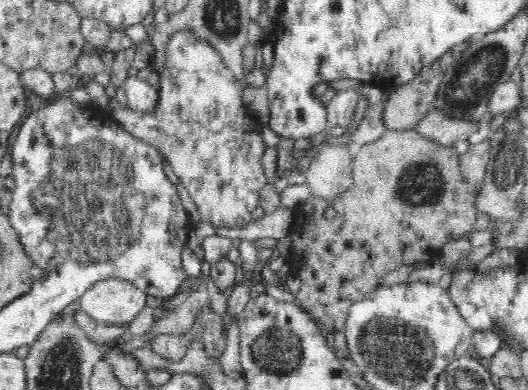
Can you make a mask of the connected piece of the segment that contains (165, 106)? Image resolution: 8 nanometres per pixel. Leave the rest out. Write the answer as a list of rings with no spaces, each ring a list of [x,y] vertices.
[[[181,31],[181,33],[175,33],[170,37],[166,45],[166,68],[159,72],[160,83],[159,87],[159,100],[155,111],[151,113],[135,112],[131,109],[116,108],[113,111],[113,120],[117,120],[131,135],[140,137],[149,143],[152,143],[157,149],[163,153],[169,162],[172,170],[178,179],[182,182],[186,190],[188,191],[193,203],[199,211],[202,220],[209,221],[214,228],[228,227],[233,229],[243,229],[252,220],[251,212],[259,205],[259,191],[267,183],[265,174],[263,173],[263,166],[261,165],[260,156],[264,151],[265,143],[261,138],[260,125],[258,125],[250,116],[244,103],[244,89],[245,85],[239,81],[234,73],[224,64],[223,58],[219,55],[219,52],[215,51],[205,40],[196,38],[187,31]]]

